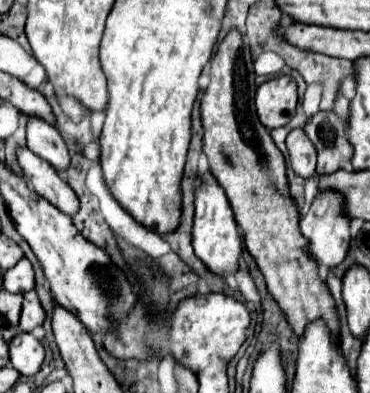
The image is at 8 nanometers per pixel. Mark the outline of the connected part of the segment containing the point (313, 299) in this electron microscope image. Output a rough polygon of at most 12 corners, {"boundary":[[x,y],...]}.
{"boundary":[[232,28],[200,100],[204,154],[300,338],[334,300]]}

